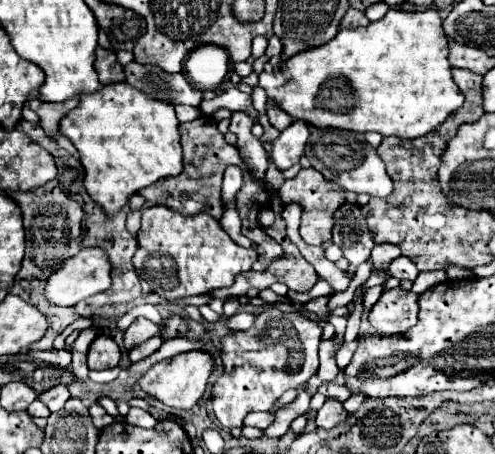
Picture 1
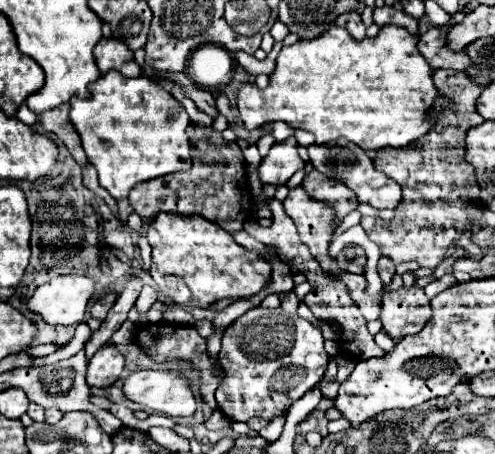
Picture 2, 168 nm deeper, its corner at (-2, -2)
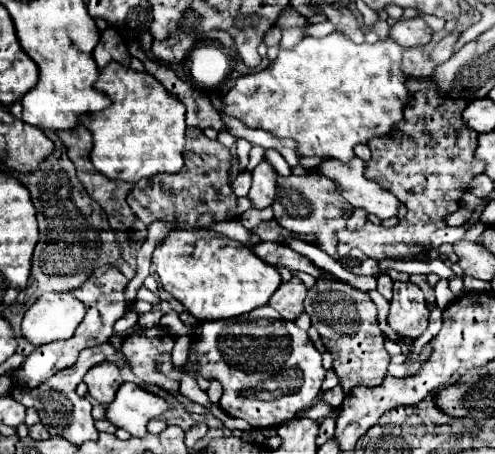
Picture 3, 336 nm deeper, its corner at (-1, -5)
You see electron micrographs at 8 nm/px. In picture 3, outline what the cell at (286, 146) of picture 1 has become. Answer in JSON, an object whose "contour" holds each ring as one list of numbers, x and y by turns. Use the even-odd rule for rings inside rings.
{"contour":[[265,160,251,174,253,174,253,186,251,186,247,198,251,200,253,208,261,210,261,208,271,206,271,202,275,198,275,188,277,188,275,168]]}

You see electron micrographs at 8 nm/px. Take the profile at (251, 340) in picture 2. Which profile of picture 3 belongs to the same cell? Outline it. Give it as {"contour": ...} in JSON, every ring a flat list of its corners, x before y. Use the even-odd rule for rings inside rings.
{"contour":[[237,320,197,322,187,364,175,368,171,354,161,354,155,368,177,382,181,382,181,374,201,374,207,380,221,382,221,410,249,422,253,428,273,428,295,418,299,410,313,404,325,378,321,354,307,332,299,330,293,322,275,322,273,326]]}

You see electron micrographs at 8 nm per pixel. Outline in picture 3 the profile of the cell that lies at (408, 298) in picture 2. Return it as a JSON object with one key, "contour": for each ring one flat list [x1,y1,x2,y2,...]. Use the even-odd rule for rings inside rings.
{"contour":[[411,282,393,284,389,326,405,338,419,338,429,324,429,308,419,286]]}

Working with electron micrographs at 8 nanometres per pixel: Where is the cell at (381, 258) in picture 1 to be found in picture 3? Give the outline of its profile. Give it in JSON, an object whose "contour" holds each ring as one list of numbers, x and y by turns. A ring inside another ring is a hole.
{"contour":[[381,274,377,280,377,292,385,298,391,300,391,288,393,288,393,280,387,274]]}

